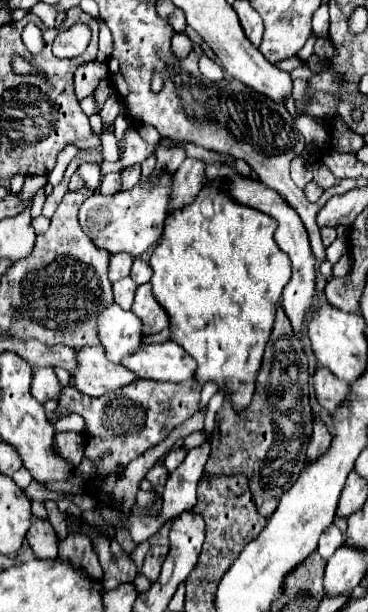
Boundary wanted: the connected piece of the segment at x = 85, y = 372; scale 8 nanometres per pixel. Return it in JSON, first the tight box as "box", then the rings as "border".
{"box":[72,346,138,396],"border":[[[88,346],[76,352],[80,368],[72,376],[72,380],[76,390],[88,396],[104,396],[138,380],[136,374],[130,372],[126,366],[110,362],[108,356],[104,356],[106,350],[102,346]]]}

